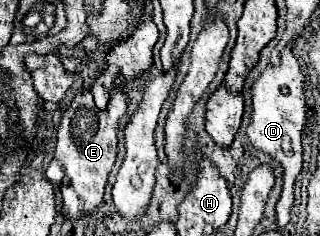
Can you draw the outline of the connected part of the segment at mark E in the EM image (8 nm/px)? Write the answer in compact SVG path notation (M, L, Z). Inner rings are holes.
M122 76L114 80L114 92L110 92L110 102L106 110L98 110L92 100L90 88L84 88L80 94L74 96L70 108L62 114L62 122L58 126L58 142L54 158L48 164L46 178L52 184L60 184L64 208L68 210L70 218L92 212L102 202L106 178L114 164L114 142L118 142L116 124L118 118L126 112L126 98L120 90L120 80Z

